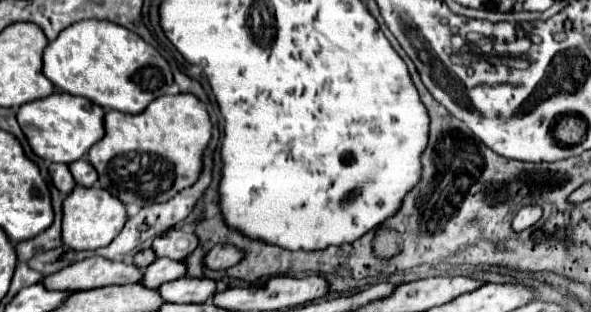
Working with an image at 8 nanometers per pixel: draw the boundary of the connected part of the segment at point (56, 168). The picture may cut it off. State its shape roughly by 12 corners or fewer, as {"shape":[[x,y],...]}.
{"shape":[[51,163],[53,183],[61,195],[69,195],[75,179],[65,163]]}

